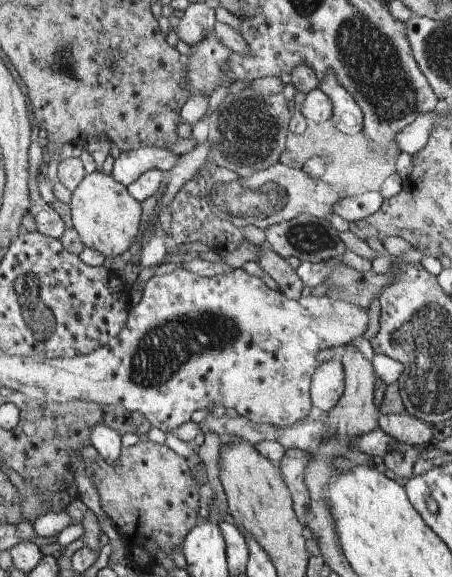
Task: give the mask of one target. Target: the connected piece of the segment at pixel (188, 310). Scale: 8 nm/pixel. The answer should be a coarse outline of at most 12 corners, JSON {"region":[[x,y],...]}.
{"region":[[242,268],[151,277],[95,352],[31,357],[27,397],[316,415],[315,355],[364,310]]}

